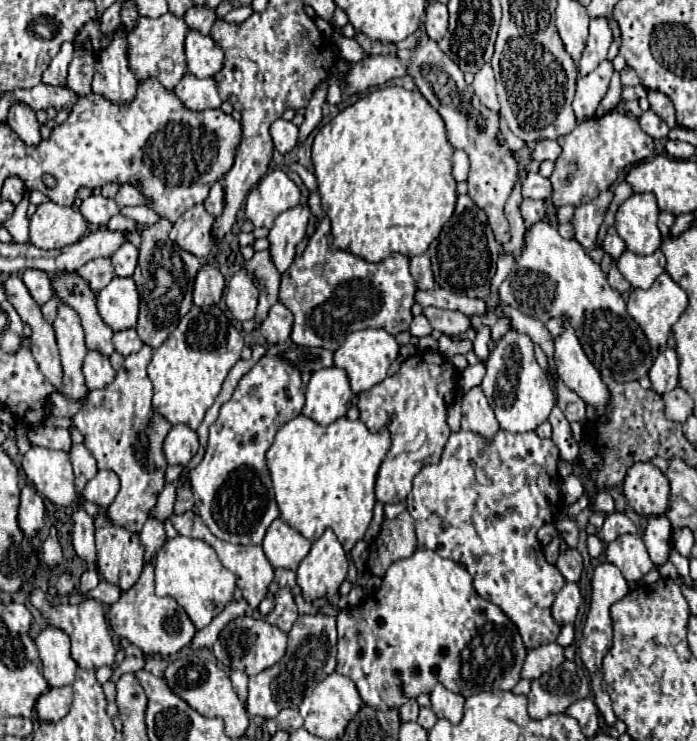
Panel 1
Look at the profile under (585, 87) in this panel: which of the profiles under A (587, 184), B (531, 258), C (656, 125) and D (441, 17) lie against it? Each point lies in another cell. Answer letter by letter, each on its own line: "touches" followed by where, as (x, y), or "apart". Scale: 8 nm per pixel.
A: touches (587, 119)
B: apart
C: apart
D: apart

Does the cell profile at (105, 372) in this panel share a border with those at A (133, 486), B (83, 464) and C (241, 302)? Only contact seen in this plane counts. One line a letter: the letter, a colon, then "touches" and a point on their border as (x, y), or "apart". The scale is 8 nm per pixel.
A: touches (106, 386)
B: apart
C: apart

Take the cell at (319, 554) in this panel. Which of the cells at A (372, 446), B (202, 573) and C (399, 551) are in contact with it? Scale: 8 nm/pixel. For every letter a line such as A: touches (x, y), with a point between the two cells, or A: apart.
A: touches (336, 537)
B: apart
C: apart

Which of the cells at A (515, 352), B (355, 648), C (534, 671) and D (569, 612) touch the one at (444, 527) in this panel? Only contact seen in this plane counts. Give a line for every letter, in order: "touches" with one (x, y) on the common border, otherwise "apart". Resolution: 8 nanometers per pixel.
A: touches (516, 432)
B: touches (477, 593)
C: touches (542, 643)
D: touches (552, 604)

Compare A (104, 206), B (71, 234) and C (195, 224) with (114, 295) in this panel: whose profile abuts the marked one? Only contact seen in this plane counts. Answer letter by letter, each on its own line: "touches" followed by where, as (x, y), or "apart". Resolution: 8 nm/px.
A: apart
B: apart
C: apart

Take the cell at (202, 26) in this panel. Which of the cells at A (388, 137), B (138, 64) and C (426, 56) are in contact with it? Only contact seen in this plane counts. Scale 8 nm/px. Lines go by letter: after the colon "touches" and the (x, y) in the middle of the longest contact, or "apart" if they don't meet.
A: apart
B: touches (185, 23)
C: apart

